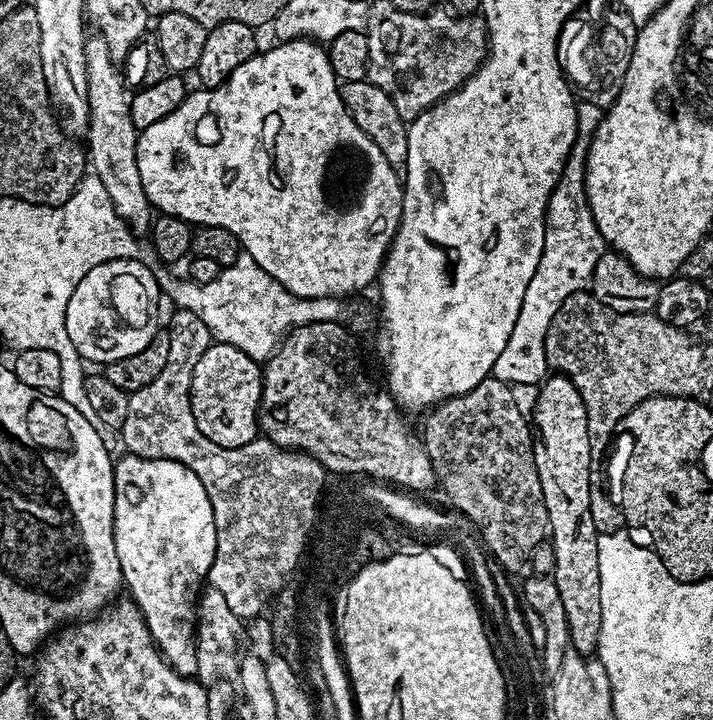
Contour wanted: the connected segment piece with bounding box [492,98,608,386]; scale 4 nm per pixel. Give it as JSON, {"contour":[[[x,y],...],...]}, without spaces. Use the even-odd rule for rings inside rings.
{"contour":[[[590,98],[581,99],[577,103],[576,141],[550,194],[550,202],[544,215],[542,257],[539,258],[534,277],[530,278],[526,288],[514,334],[510,336],[510,341],[493,368],[493,379],[506,385],[539,385],[547,377],[549,366],[548,359],[545,358],[545,338],[549,333],[550,322],[570,294],[585,291],[591,285],[594,266],[597,265],[598,258],[608,250],[608,245],[594,222],[584,185],[588,147],[604,114],[605,109],[599,108]]]}

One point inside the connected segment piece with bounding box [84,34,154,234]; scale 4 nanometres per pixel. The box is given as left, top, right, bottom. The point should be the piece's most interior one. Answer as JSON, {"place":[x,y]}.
{"place":[111,153]}

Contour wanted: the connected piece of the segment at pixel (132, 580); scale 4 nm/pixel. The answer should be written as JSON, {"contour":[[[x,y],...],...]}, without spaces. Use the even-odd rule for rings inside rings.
{"contour":[[[124,454],[114,464],[114,544],[127,595],[140,607],[156,649],[180,676],[196,676],[196,605],[216,553],[214,510],[202,478],[173,460],[151,460]]]}

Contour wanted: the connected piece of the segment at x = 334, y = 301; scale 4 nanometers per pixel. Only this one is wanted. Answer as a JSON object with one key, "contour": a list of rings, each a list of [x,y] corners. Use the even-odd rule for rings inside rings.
{"contour":[[[243,250],[229,268],[221,268],[218,278],[206,285],[195,284],[189,278],[175,280],[168,272],[171,271],[164,266],[155,269],[161,293],[169,296],[177,309],[185,308],[198,314],[219,343],[234,346],[257,362],[268,361],[293,328],[340,320],[342,316],[342,304],[337,297],[327,294],[318,298],[295,296],[286,286],[282,286],[282,282],[270,278],[270,274],[266,274],[266,270]]]}

